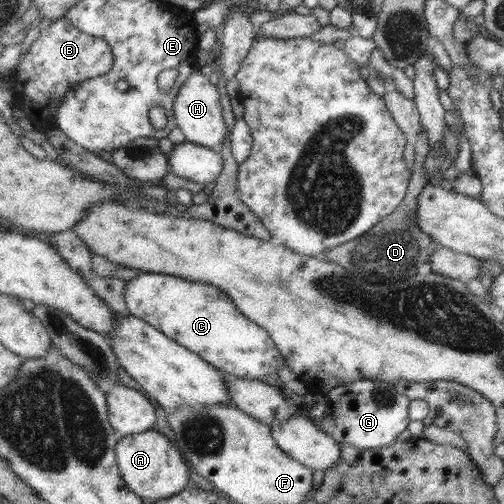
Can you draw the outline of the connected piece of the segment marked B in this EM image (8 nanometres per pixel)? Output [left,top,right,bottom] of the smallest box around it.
[11,17,115,134]

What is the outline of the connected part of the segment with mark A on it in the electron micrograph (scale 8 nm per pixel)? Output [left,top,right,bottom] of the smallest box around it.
[116,429,191,503]

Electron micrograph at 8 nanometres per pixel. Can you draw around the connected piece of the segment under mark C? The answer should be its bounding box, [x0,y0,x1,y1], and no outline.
[125,272,284,381]

